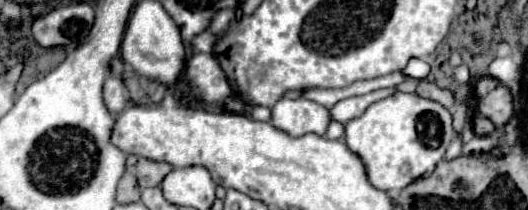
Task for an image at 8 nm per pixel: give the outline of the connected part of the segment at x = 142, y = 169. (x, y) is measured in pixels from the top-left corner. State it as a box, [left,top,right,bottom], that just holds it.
[136,157,174,189]

